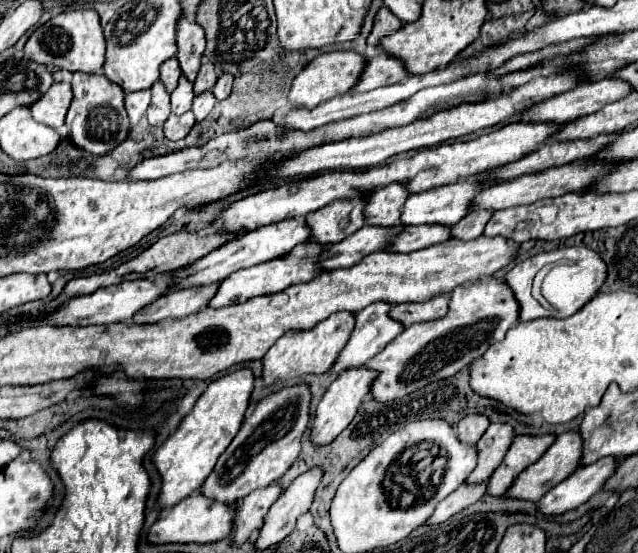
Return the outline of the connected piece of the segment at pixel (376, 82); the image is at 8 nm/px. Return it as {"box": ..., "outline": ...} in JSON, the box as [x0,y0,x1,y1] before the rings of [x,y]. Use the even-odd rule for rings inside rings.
{"box":[349,53,409,93],"outline":[[[379,53],[377,57],[367,61],[367,67],[361,75],[361,83],[357,83],[357,87],[353,87],[353,91],[349,93],[367,93],[377,87],[393,85],[401,81],[405,75],[409,73],[401,59],[395,59],[393,55],[387,55],[387,53]]]}

